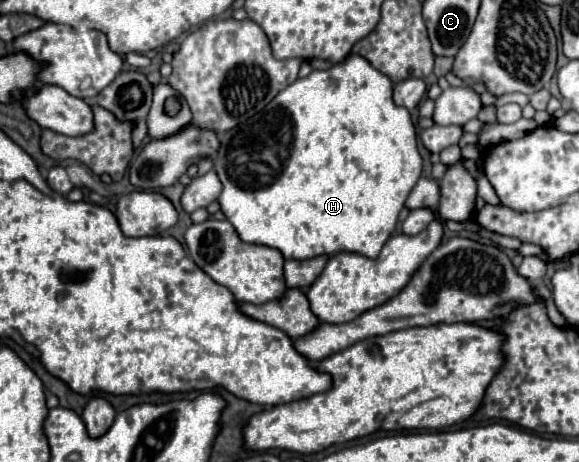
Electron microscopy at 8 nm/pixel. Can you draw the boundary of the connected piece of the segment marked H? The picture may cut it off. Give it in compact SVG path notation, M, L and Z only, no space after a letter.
M349 55L347 63L337 63L327 71L313 71L305 79L297 79L287 89L283 89L261 113L251 117L247 123L217 135L221 145L213 159L215 161L213 171L217 173L217 177L223 183L223 191L217 201L221 205L221 211L227 217L227 221L235 227L239 239L245 243L257 243L257 245L267 245L267 247L279 249L285 259L295 259L295 261L311 259L311 257L319 257L319 255L331 257L337 253L359 253L359 255L375 259L381 253L385 241L395 231L399 211L403 209L405 199L409 197L411 189L417 185L417 179L421 177L421 155L417 151L417 137L415 137L415 127L413 127L411 115L407 109L397 107L393 103L391 91L393 91L393 83L389 81L389 77L385 77L383 73L373 69L367 59L363 59L359 55Z

